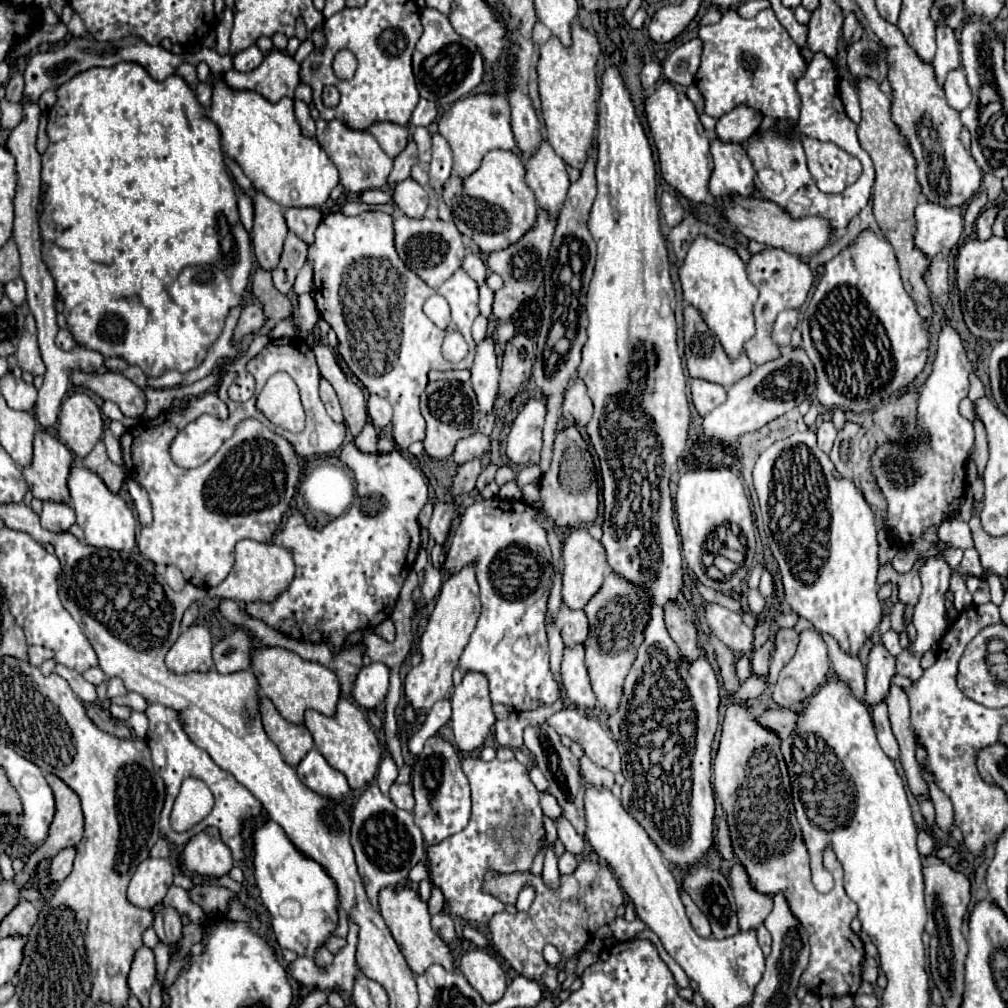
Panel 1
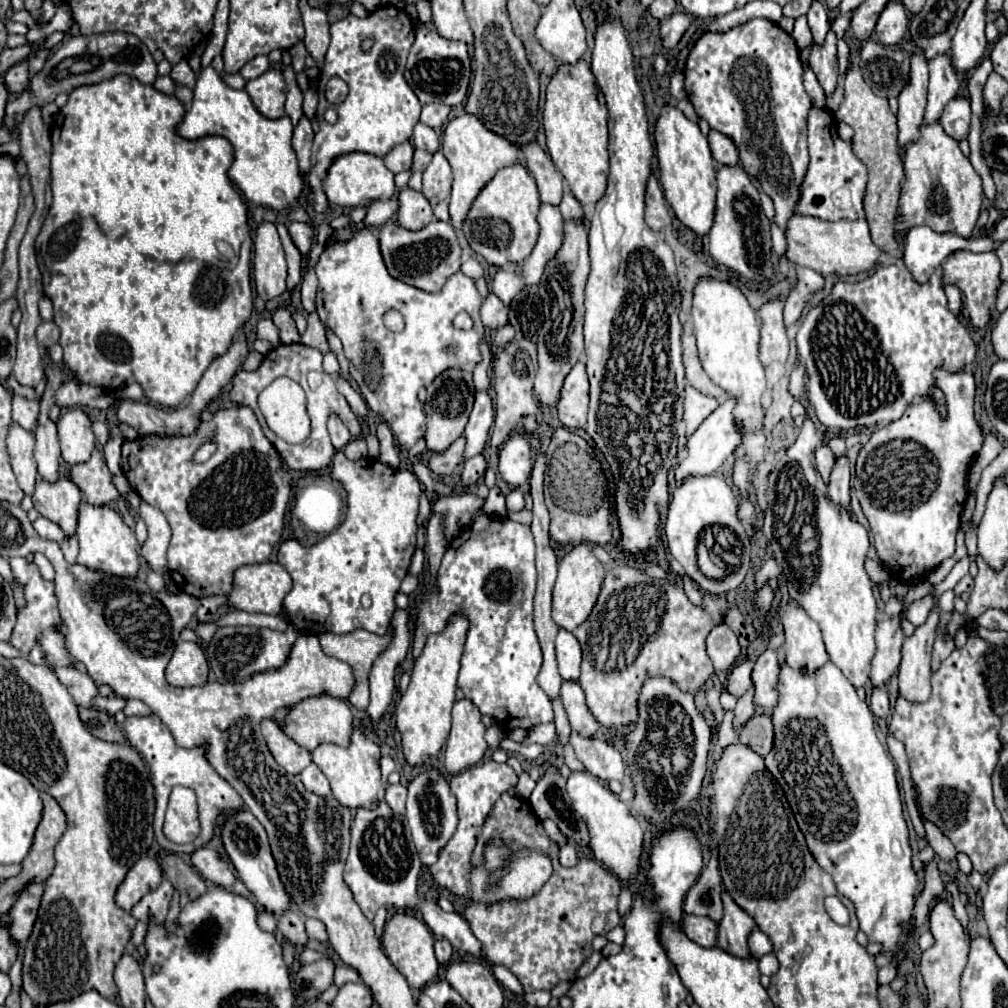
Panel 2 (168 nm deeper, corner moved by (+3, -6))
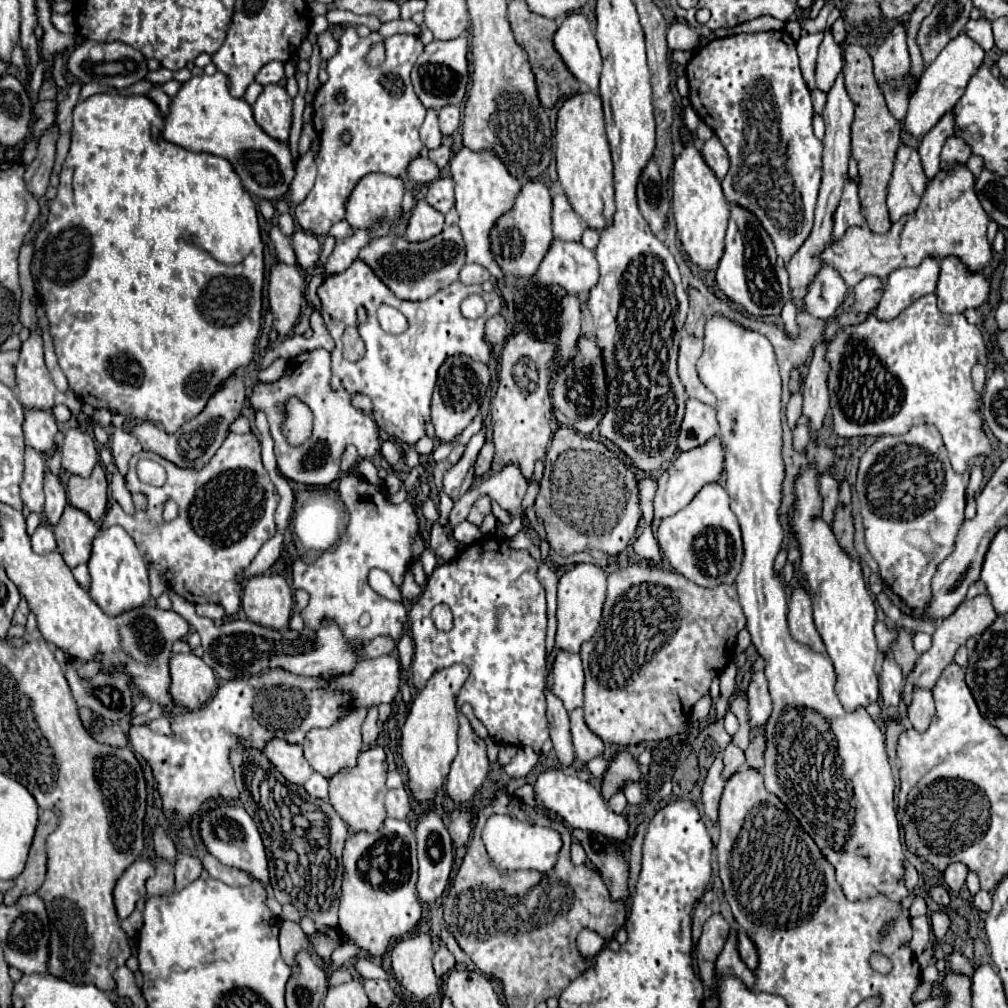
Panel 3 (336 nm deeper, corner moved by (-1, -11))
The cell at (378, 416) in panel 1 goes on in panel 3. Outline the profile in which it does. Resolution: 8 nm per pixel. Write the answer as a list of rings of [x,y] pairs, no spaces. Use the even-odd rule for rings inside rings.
[[[384,441],[384,443],[382,443],[382,455],[384,455],[384,459],[386,459],[392,467],[396,467],[396,465],[400,463],[400,459],[402,459],[402,453],[398,451],[398,447],[396,447],[392,441]]]

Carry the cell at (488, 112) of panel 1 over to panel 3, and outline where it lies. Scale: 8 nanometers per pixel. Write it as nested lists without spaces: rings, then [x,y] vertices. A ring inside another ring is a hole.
[[[466,147],[460,149],[454,159],[450,161],[450,175],[456,185],[456,209],[460,215],[460,229],[466,243],[466,259],[468,263],[478,263],[490,271],[490,275],[498,281],[504,279],[502,269],[492,257],[490,251],[490,231],[496,225],[496,221],[508,213],[514,207],[516,195],[522,189],[522,185],[508,175],[508,169],[496,155],[480,155],[474,151],[468,151]]]

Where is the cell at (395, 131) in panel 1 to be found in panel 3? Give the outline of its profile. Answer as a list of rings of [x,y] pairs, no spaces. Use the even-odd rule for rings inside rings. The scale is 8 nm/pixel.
[[[420,155],[418,159],[412,161],[412,167],[408,167],[408,179],[416,181],[416,183],[430,183],[436,181],[440,177],[440,169],[436,167],[436,163],[432,163],[426,155]]]

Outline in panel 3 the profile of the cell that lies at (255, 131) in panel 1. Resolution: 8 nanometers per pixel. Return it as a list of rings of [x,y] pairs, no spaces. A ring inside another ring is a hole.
[[[224,73],[198,75],[182,83],[180,91],[170,101],[170,111],[160,133],[166,141],[190,151],[206,151],[228,159],[242,179],[242,185],[260,199],[276,201],[286,195],[294,177],[292,155],[286,143],[268,137],[254,121],[252,107],[244,99],[236,99],[228,91]]]

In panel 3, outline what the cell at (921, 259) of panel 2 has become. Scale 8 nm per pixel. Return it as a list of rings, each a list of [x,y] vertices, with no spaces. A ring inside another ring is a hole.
[[[924,259],[920,267],[904,267],[892,271],[892,275],[886,279],[886,289],[880,307],[876,309],[876,317],[880,321],[892,321],[916,299],[934,293],[938,273],[938,259]]]

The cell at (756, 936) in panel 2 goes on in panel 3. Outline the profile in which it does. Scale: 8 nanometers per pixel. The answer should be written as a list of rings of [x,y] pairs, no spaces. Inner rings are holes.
[[[738,931],[736,937],[738,937],[738,953],[740,953],[740,959],[746,963],[748,969],[754,971],[758,967],[758,955],[756,955],[754,943],[748,939],[748,935],[744,931]]]

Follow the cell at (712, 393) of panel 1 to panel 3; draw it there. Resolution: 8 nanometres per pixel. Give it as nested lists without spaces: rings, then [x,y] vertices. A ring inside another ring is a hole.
[[[694,399],[686,401],[686,411],[678,433],[678,449],[680,451],[696,449],[716,435],[718,435],[716,409]]]

